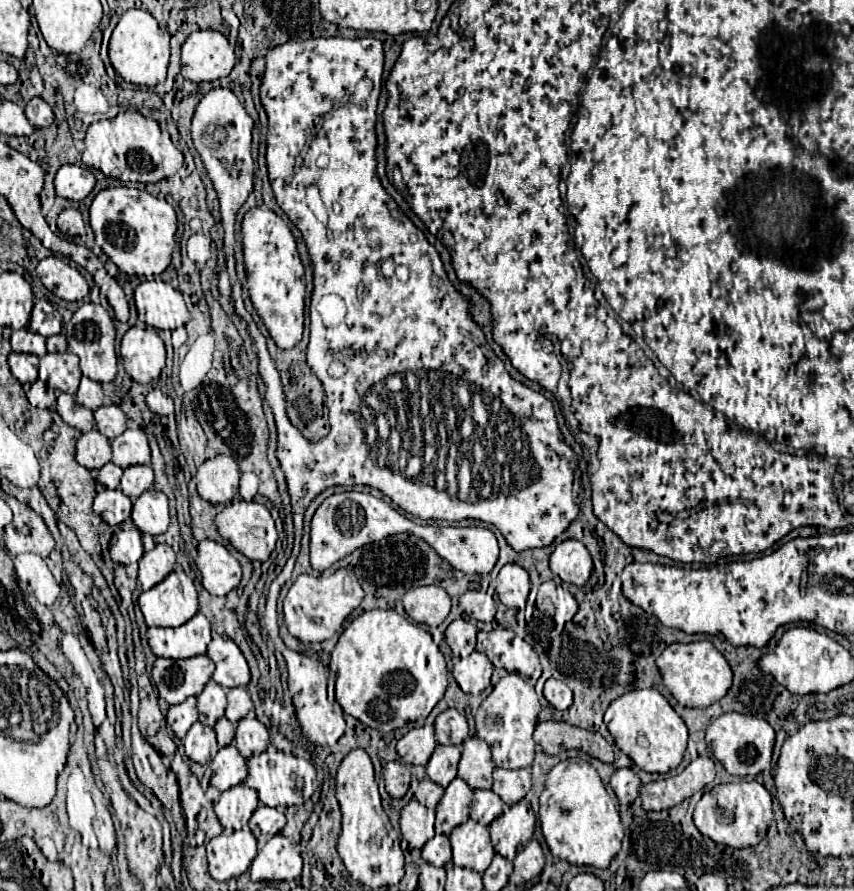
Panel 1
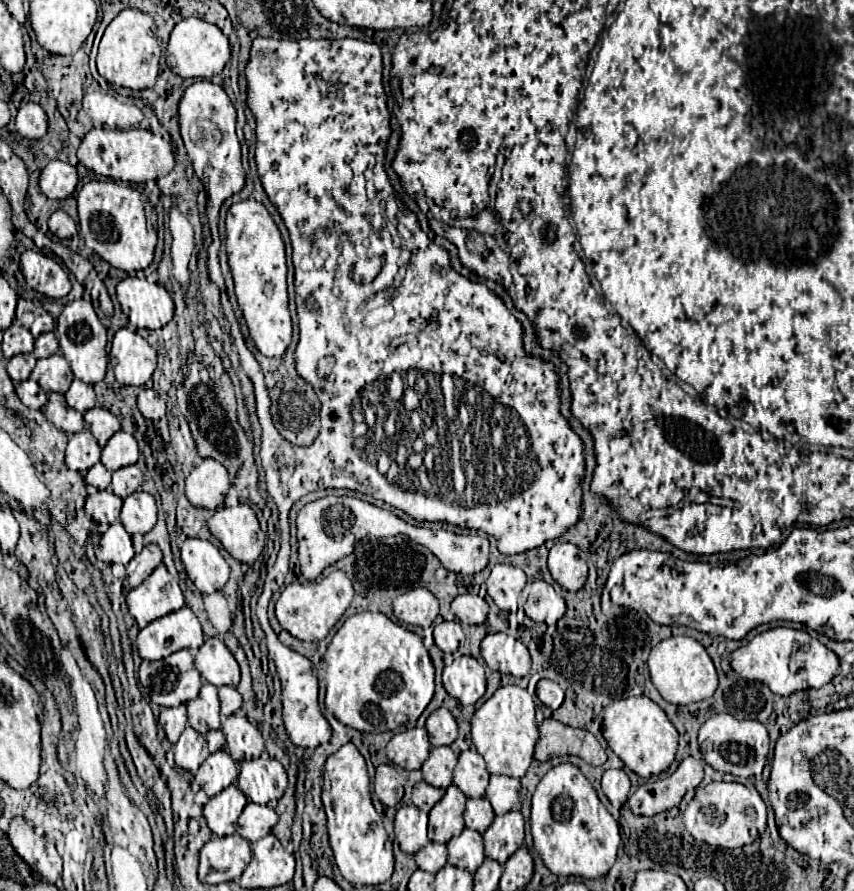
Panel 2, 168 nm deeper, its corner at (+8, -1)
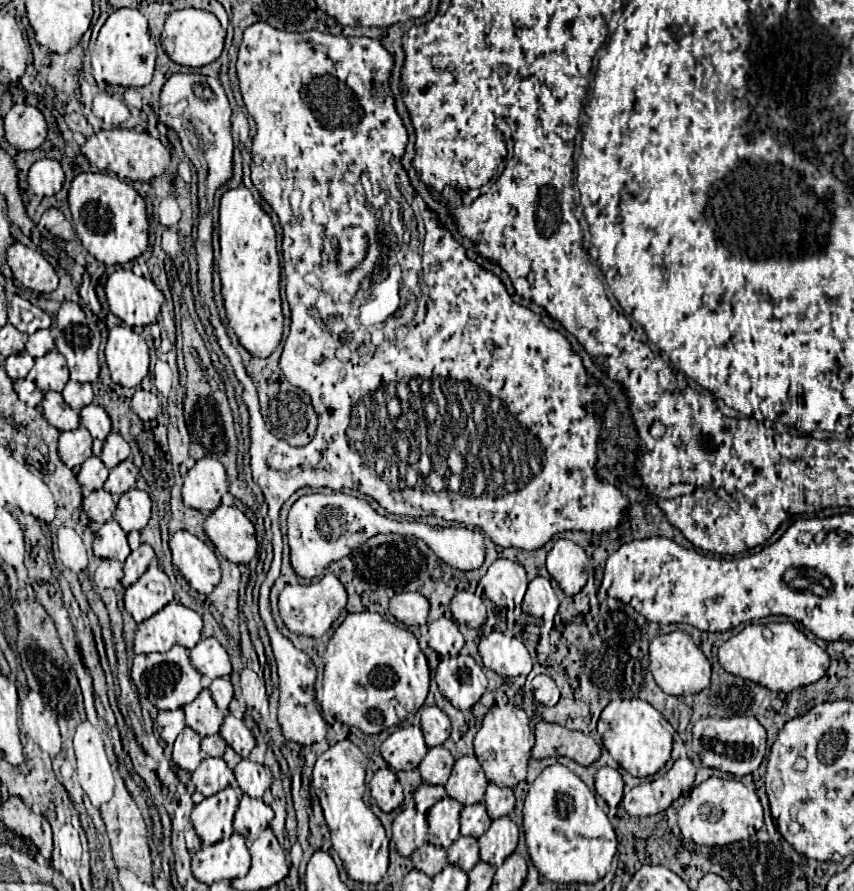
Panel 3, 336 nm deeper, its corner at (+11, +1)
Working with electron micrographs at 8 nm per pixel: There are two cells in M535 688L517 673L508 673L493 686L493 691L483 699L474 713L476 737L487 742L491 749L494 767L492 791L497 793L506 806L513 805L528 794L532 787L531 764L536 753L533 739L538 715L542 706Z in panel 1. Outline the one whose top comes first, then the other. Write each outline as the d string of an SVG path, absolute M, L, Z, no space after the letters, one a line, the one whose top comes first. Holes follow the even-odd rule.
M508 673L493 686L493 691L483 699L474 713L476 737L487 742L491 749L492 761L504 769L530 768L536 753L533 739L538 715L542 706L535 694L535 688L517 673Z
M496 766L492 778L492 791L501 797L506 806L524 799L532 787L530 768L504 769Z

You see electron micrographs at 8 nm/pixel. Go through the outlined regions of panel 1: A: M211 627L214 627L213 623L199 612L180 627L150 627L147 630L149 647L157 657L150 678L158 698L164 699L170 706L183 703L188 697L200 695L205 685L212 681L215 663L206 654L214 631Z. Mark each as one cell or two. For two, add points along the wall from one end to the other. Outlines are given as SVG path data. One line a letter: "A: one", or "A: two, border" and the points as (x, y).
A: two, border (205, 654), (197, 654), (180, 659), (157, 658)

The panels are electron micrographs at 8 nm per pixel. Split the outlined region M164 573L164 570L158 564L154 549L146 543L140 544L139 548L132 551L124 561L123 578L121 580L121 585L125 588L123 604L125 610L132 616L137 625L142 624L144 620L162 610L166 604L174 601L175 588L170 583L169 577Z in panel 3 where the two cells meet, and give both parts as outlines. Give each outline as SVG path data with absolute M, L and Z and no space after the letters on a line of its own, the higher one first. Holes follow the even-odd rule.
M142 543L139 548L132 551L126 561L123 563L123 578L121 585L128 589L129 586L136 583L136 581L148 570L150 564L157 560L157 555L152 546Z
M155 560L136 583L125 589L124 608L137 625L174 601L175 588L164 573L158 560Z

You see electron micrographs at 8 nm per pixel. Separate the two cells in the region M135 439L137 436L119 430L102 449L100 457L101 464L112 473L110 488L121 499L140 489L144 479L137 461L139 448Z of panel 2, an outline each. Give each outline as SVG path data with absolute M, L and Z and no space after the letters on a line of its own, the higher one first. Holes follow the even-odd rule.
M124 430L111 437L107 445L102 449L100 461L111 473L125 466L139 464L139 448L137 448L137 436L128 434Z
M139 464L125 466L120 470L112 472L110 488L116 496L124 499L140 489L143 479L144 474L142 474Z

